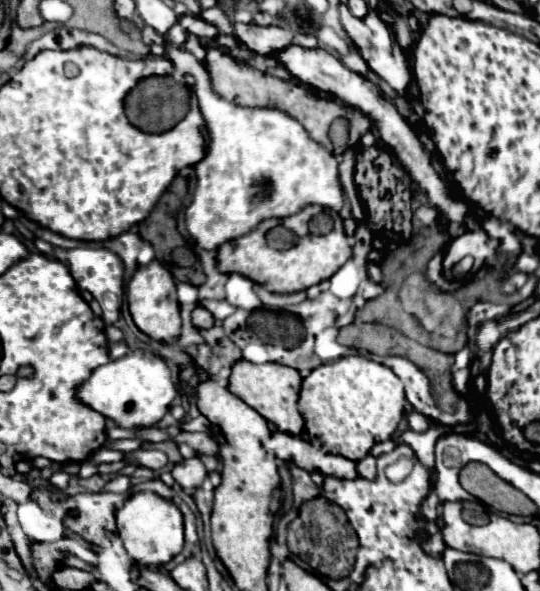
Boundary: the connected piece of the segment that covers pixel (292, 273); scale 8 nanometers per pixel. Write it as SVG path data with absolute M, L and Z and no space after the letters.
M307 206L301 212L297 212L295 216L285 218L285 228L289 228L291 232L295 232L299 236L299 242L293 248L281 252L281 250L271 250L267 246L265 234L274 225L279 224L277 219L268 219L261 222L257 228L253 228L249 234L225 242L217 250L217 268L223 274L237 272L237 274L261 284L265 290L277 292L277 294L301 292L301 290L307 290L313 284L319 284L319 282L331 278L351 258L351 246L347 242L345 232L343 232L343 220L335 212L331 212L333 230L329 234L323 234L323 236L313 236L309 232L307 224L317 212L321 212L321 206Z

